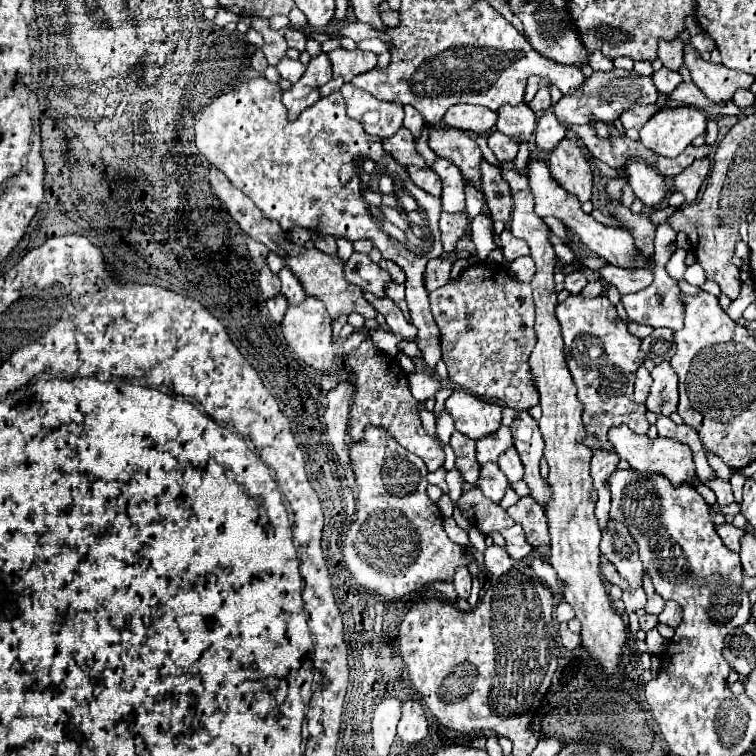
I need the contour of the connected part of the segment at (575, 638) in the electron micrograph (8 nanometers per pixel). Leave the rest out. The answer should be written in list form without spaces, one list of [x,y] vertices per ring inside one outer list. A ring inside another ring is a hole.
[[[566,622],[559,625],[559,636],[566,649],[574,649],[580,643],[580,635],[571,632]]]

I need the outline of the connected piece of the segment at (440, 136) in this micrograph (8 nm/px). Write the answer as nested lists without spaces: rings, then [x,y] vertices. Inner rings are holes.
[[[432,129],[430,131],[430,147],[436,155],[450,159],[464,175],[464,179],[472,181],[480,189],[480,159],[482,153],[478,145],[458,129]]]

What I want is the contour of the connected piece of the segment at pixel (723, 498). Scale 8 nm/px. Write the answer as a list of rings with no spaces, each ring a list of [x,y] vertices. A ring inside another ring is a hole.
[[[714,479],[714,481],[708,481],[706,483],[718,497],[718,503],[720,505],[730,505],[734,501],[734,495],[732,495],[732,487],[728,481],[722,481],[722,479]]]

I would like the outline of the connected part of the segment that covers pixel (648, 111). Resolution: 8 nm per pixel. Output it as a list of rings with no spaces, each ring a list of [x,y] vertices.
[[[658,105],[630,107],[630,111],[624,111],[624,113],[620,115],[620,121],[622,121],[624,129],[640,129],[656,111],[658,111]]]

